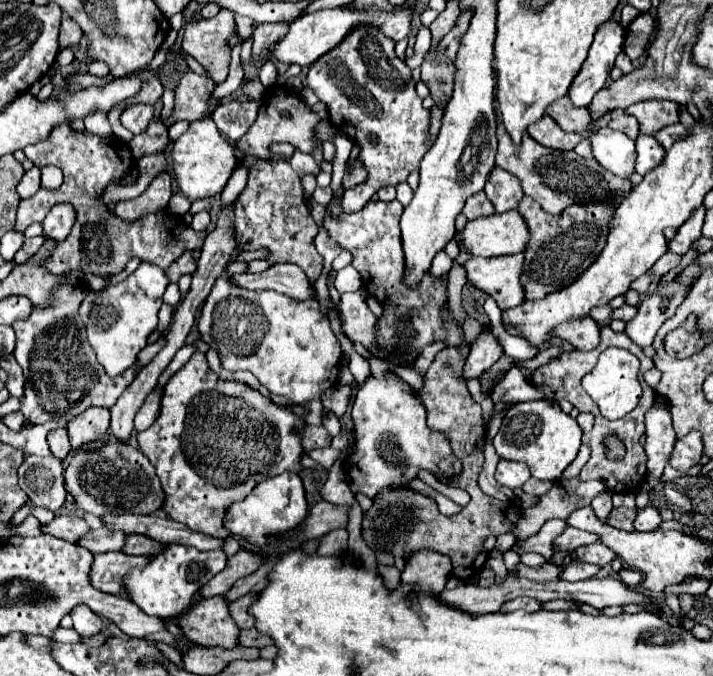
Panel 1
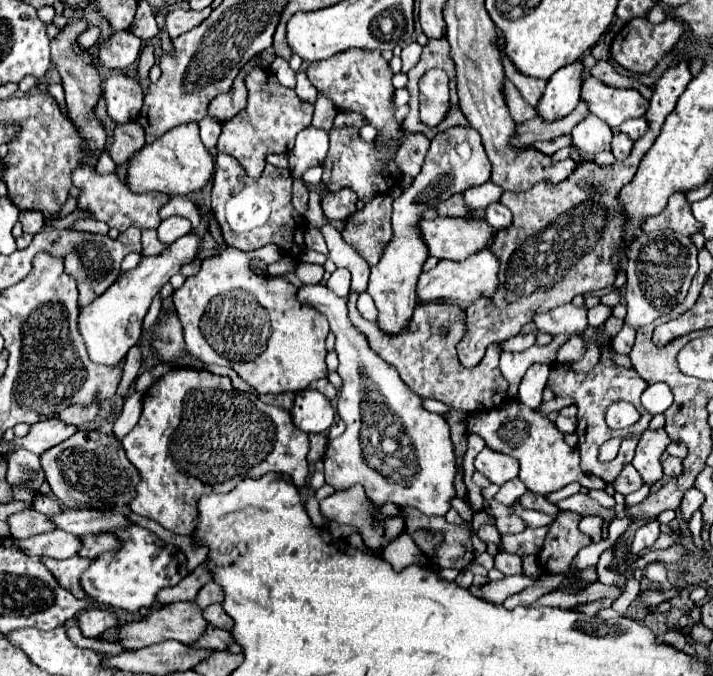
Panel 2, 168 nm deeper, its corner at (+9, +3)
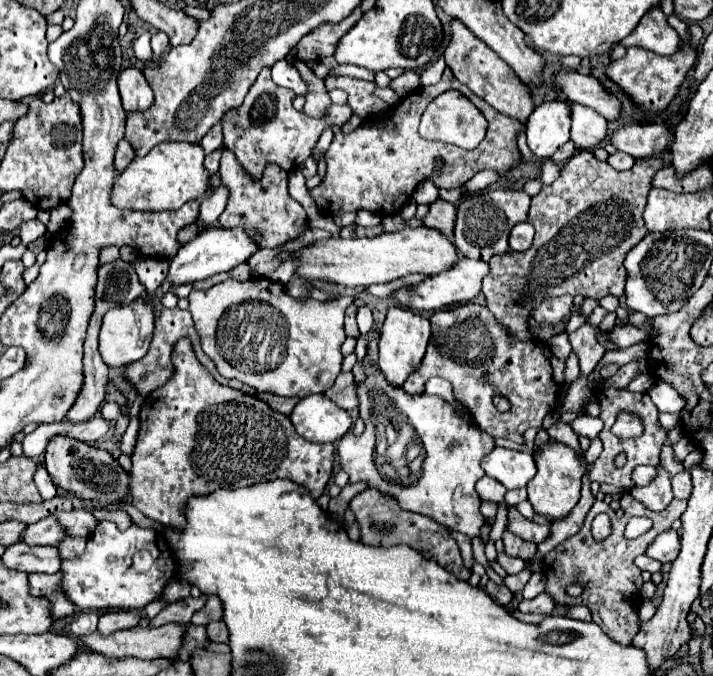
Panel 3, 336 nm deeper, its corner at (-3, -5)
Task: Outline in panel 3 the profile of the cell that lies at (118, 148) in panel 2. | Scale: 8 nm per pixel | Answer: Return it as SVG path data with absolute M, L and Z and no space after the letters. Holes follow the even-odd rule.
M120 140L118 148L116 148L116 156L114 156L114 166L118 172L122 172L124 168L128 168L128 164L134 160L136 152L132 148L132 144L128 140Z

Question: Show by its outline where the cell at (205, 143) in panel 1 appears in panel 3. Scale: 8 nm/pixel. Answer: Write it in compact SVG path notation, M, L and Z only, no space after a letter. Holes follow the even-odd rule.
M164 142L152 148L148 156L138 156L132 164L120 172L114 184L112 202L118 208L130 210L176 210L188 200L202 198L210 188L210 172L204 166L204 148L200 144L190 142Z

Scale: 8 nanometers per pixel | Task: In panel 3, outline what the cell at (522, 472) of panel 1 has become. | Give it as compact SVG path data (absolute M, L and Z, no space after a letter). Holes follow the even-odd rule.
M498 446L484 456L482 468L486 476L498 480L508 490L522 488L536 476L536 464L530 452L518 452Z

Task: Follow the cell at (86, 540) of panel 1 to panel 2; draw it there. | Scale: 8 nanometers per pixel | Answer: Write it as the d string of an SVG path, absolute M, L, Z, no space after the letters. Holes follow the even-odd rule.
M52 530L40 536L32 536L28 540L20 540L18 548L24 548L28 556L48 556L48 558L64 560L78 552L80 538L64 530Z

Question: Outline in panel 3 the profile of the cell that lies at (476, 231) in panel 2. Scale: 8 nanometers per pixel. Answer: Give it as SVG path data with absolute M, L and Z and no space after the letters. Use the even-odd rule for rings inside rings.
M406 228L392 234L378 234L374 238L352 238L344 240L340 236L318 240L294 254L282 254L282 260L296 256L300 258L298 274L306 280L328 280L338 282L342 286L370 286L370 284L382 284L396 278L404 278L412 272L422 274L440 274L460 260L460 252L454 242L448 240L446 234L442 234L436 228Z

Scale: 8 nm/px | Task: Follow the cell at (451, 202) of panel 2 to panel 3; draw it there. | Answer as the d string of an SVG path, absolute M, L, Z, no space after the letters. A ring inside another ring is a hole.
M436 200L432 206L430 206L430 212L426 218L422 218L424 226L430 226L430 228L436 228L444 234L454 234L454 224L456 224L456 212L458 212L458 206L452 204L452 202L446 202L446 200Z

